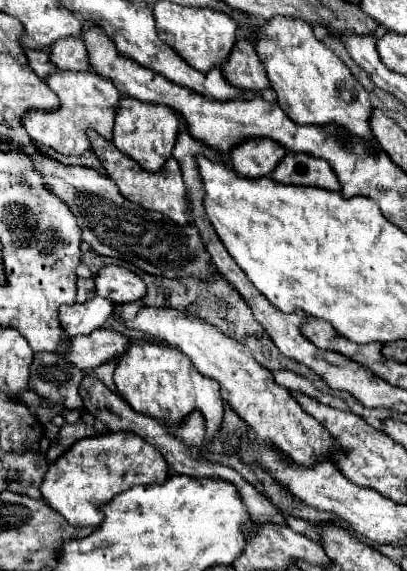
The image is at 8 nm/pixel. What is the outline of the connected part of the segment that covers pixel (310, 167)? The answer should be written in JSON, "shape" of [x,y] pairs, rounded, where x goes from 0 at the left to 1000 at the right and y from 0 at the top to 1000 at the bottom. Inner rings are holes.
{"shape":[[[717,270],[678,291],[668,312],[693,322],[742,322],[742,326],[786,326],[801,333],[835,333],[835,319],[801,280],[771,277],[762,270]]]}

